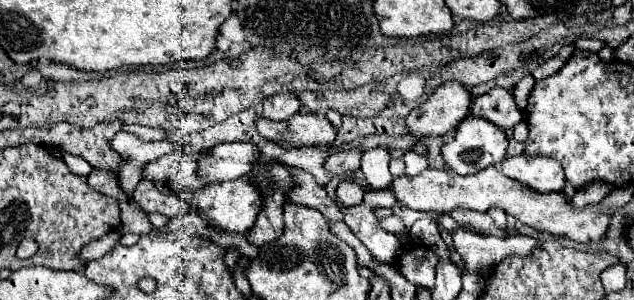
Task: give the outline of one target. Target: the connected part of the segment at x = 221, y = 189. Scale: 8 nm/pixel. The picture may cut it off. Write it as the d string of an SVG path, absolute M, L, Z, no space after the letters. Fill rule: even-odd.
M243 177L243 179L235 179L235 181L213 181L207 187L203 187L199 193L195 193L195 195L183 193L181 197L187 205L191 205L191 209L199 207L213 225L217 225L229 233L241 233L241 235L247 233L255 225L255 221L259 217L259 209L263 209L263 197L261 197L259 189L251 183L251 177Z

